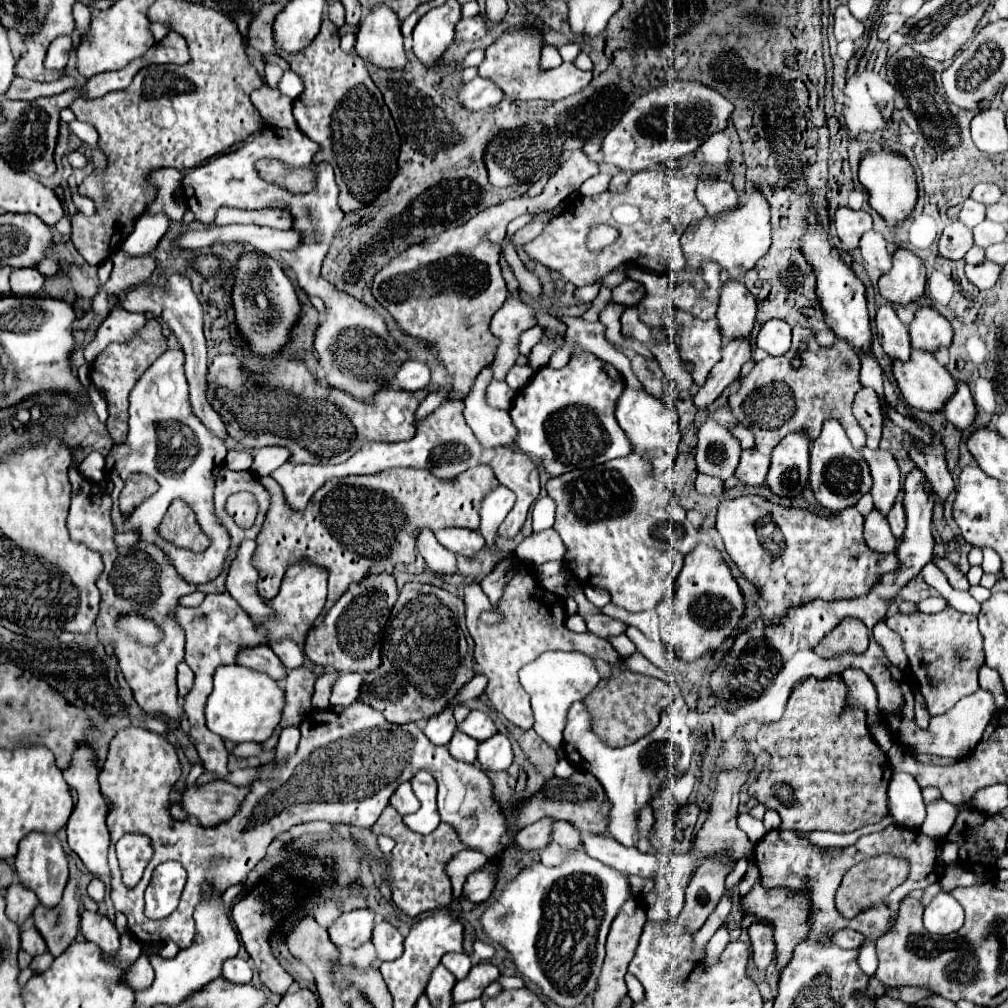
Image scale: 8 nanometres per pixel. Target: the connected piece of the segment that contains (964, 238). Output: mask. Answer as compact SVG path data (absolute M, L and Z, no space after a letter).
M963 222L949 224L939 240L939 252L949 260L961 260L971 246L973 246L973 230Z

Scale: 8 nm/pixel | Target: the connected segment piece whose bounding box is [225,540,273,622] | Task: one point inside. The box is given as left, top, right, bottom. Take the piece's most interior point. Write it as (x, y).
(241, 582)

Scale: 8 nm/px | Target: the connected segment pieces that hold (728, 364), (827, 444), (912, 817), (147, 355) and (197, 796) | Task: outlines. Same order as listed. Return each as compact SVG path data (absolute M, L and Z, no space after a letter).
M733 340L729 344L723 346L721 350L723 358L719 360L719 364L713 366L705 386L697 392L697 396L693 398L693 402L699 408L707 408L715 402L715 398L733 382L739 378L741 366L745 362L751 360L751 344L749 340Z
M827 420L823 424L823 430L817 440L811 444L811 474L809 484L815 494L815 500L829 508L831 512L845 510L849 506L855 506L857 500L871 490L873 478L869 472L869 466L859 450L855 450L843 430L843 426L837 420Z
M895 772L889 784L889 814L895 818L899 826L921 826L925 818L925 804L921 800L921 788L911 774Z
M151 318L143 330L137 334L137 338L129 344L109 344L101 356L97 356L91 364L91 372L89 378L95 384L95 388L105 396L107 400L107 408L109 408L109 420L107 420L107 428L109 434L113 438L115 444L123 444L127 440L127 406L129 406L129 388L135 386L137 378L153 364L155 360L155 352L163 352L167 348L167 338L161 334L161 324L159 320Z
M215 780L203 786L185 786L181 806L203 826L213 828L219 826L219 822L229 822L241 808L247 794L247 788Z

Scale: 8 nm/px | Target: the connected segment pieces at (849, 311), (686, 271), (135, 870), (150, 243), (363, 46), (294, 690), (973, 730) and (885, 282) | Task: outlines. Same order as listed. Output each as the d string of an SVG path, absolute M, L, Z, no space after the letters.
M807 214L807 232L803 238L803 254L813 266L817 274L817 300L825 314L825 324L835 332L837 338L849 342L853 348L863 350L869 354L871 350L871 322L869 322L869 310L865 300L865 286L861 280L853 274L853 270L831 256L831 244L827 240L827 224L819 224L815 214Z
M757 190L749 192L749 200L733 210L733 214L725 214L725 218L719 218L713 222L713 218L705 216L701 222L695 222L689 226L681 238L683 254L685 254L685 268L669 272L671 286L683 286L689 284L697 292L707 290L707 282L701 276L701 268L705 262L717 262L721 268L721 286L729 280L743 280L743 276L757 264L761 256L771 246L771 222L769 222L769 204L763 200L763 194Z
M125 834L117 842L117 860L121 870L121 880L127 888L135 888L143 876L147 862L151 860L153 848L147 836Z
M165 212L143 214L135 222L135 228L129 234L129 238L123 242L121 252L129 258L149 256L157 248L159 240L165 236L167 228L169 228L169 216Z
M375 6L361 20L355 52L365 62L383 70L405 68L407 54L399 30L399 18L389 6Z
M309 666L289 672L285 680L285 710L279 722L281 728L295 726L305 718L305 714L309 714L313 686L317 680L315 672L319 672L319 668L309 668Z
M979 690L971 696L961 698L949 712L931 717L927 730L919 728L913 722L911 734L901 736L901 746L905 746L913 754L935 754L935 756L947 756L947 758L961 760L961 758L969 756L969 752L973 752L975 746L981 742L983 730L989 724L993 714L995 714L993 696L985 690Z
M899 248L893 254L893 268L879 280L879 294L893 304L911 304L925 292L927 276L921 258L913 252Z

